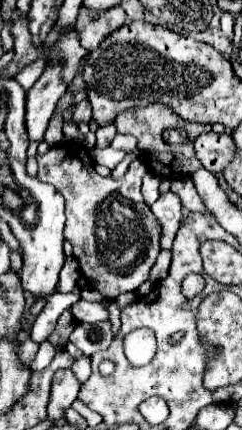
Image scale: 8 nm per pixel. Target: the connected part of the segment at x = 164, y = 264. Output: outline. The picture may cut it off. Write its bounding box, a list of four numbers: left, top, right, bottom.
[151,251,171,283]

